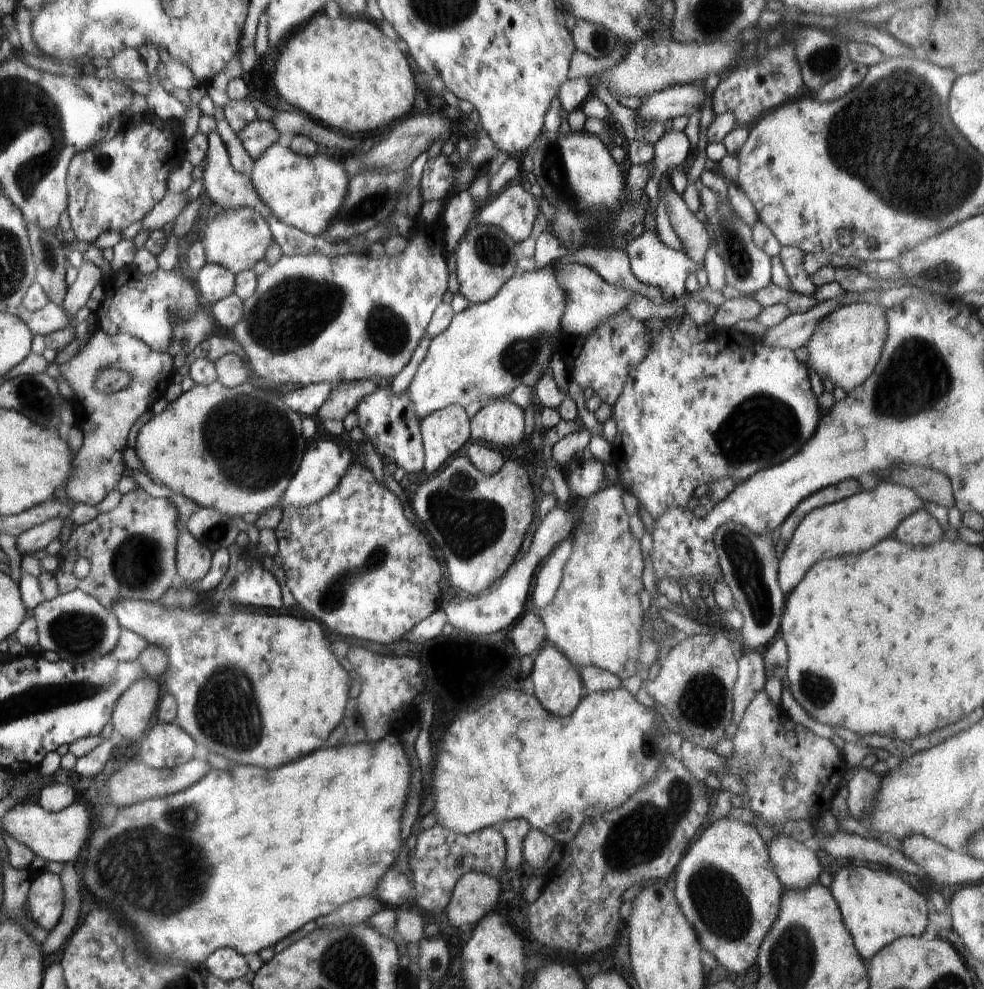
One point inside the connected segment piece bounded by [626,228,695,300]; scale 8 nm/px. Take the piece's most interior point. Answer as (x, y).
(653, 264)

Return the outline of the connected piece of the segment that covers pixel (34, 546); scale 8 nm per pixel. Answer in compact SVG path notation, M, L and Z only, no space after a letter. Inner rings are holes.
M56 518L34 526L17 537L17 550L21 556L26 554L43 554L49 542L60 536L64 521L67 518Z

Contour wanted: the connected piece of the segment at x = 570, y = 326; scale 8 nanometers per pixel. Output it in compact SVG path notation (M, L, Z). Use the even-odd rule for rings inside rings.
M558 263L549 265L553 270L556 281L565 295L564 313L561 319L563 334L590 335L597 326L610 316L627 309L633 293L630 290L620 291L608 285L600 276L589 267L579 263Z

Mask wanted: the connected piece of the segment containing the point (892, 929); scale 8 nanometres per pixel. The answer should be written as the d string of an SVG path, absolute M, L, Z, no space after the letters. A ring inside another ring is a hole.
M844 867L833 876L831 894L859 956L866 963L898 938L921 937L929 923L929 901L896 874L886 870Z

